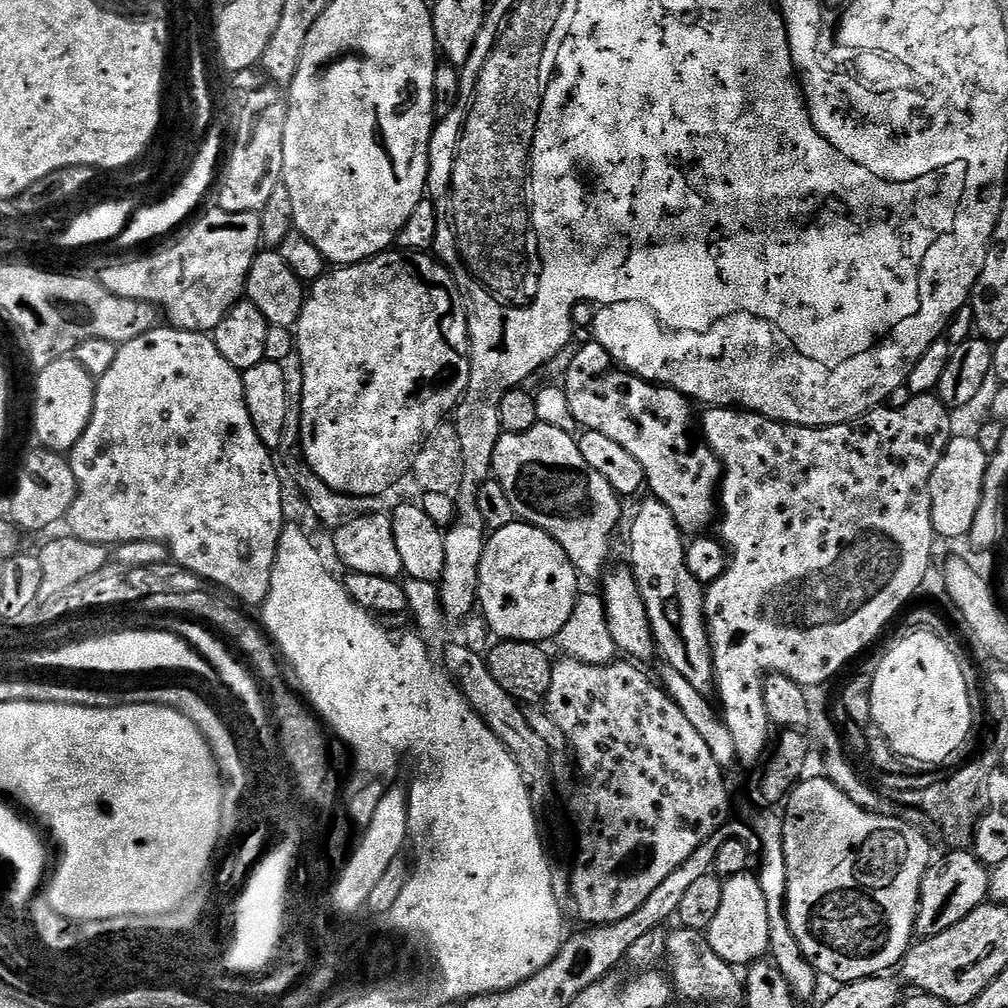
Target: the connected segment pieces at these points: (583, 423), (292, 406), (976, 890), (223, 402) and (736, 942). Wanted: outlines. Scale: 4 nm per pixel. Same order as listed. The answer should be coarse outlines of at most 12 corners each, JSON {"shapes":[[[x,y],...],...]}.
{"shapes":[[[595,342],[562,387],[581,429],[638,458],[681,532],[718,516],[720,460],[693,401]],[[302,362],[280,363],[286,415],[276,456],[311,512],[329,528],[404,505],[397,487],[346,495],[326,486],[301,446]],[[968,850],[933,859],[915,935],[958,926],[989,899],[989,869]],[[211,335],[119,345],[67,531],[263,605],[282,476]],[[751,871],[721,883],[706,935],[733,966],[768,956],[766,897]]]}

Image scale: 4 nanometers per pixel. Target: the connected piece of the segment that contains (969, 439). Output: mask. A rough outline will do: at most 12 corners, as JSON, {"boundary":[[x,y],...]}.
{"boundary":[[956,434],[930,478],[934,530],[967,537],[982,502],[988,457]]}

